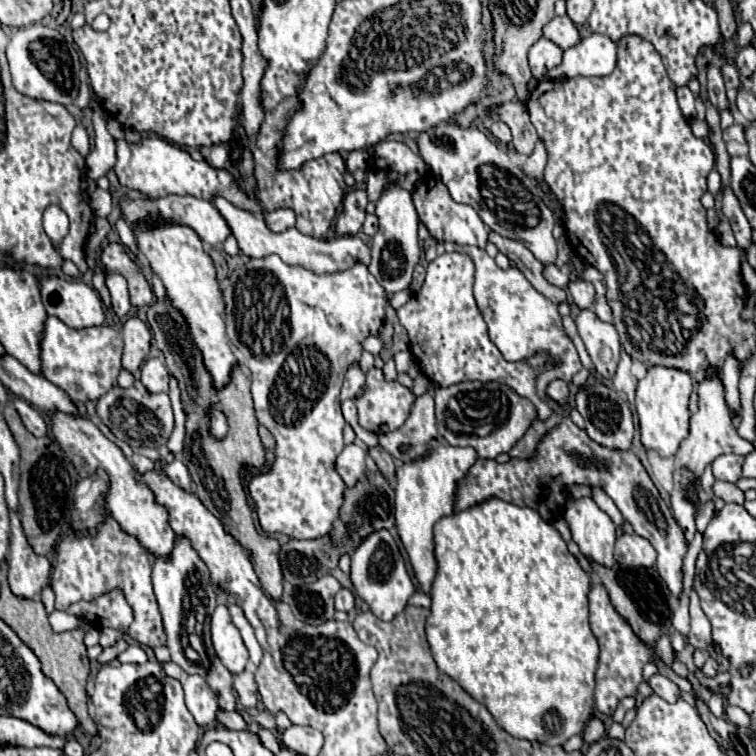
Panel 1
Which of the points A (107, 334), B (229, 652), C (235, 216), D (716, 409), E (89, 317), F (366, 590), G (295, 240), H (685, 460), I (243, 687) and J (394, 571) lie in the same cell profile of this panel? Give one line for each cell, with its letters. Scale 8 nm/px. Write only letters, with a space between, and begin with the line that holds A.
A
B
C G
D H
E
F J
I

